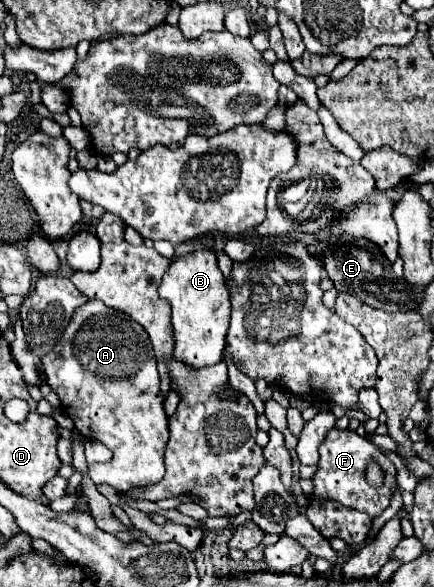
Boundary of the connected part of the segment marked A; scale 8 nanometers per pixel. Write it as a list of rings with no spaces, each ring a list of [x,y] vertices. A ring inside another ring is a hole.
[[[89,300],[75,310],[61,344],[41,358],[45,382],[61,398],[65,414],[75,422],[75,428],[87,439],[99,440],[113,452],[113,460],[103,466],[89,466],[99,476],[91,476],[95,484],[108,484],[117,492],[125,493],[145,484],[159,482],[165,474],[163,448],[169,438],[167,414],[163,410],[163,396],[159,390],[159,372],[149,354],[149,336],[141,324],[127,314],[105,306],[99,300]]]

